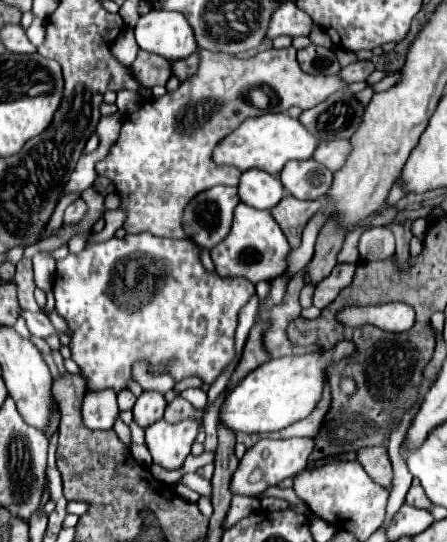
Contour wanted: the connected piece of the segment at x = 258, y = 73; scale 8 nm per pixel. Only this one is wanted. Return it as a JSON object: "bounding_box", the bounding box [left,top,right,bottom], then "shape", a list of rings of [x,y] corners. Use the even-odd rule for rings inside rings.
{"bounding_box":[96,46,346,238],"shape":[[[290,46],[290,48],[284,48],[284,50],[276,50],[276,48],[262,50],[262,52],[258,52],[258,54],[252,56],[252,58],[234,58],[234,56],[230,56],[230,54],[208,52],[208,50],[202,50],[202,48],[200,48],[198,52],[200,52],[200,66],[198,66],[198,72],[196,72],[194,76],[190,76],[188,80],[180,82],[180,86],[178,86],[176,90],[166,92],[166,94],[160,96],[160,98],[150,98],[140,110],[136,110],[132,116],[128,116],[128,118],[124,120],[124,124],[122,124],[122,130],[120,130],[118,140],[110,146],[108,156],[106,156],[102,162],[96,164],[96,172],[98,172],[100,176],[110,178],[110,180],[116,184],[118,194],[122,196],[122,206],[128,208],[128,220],[124,222],[124,230],[126,230],[128,234],[150,232],[150,234],[154,234],[154,236],[164,236],[164,238],[186,238],[186,234],[184,234],[184,230],[182,230],[182,220],[180,220],[184,204],[188,204],[188,200],[190,200],[194,194],[198,194],[198,192],[202,192],[202,190],[208,190],[208,188],[212,188],[212,186],[218,186],[218,184],[238,186],[238,180],[240,180],[240,174],[242,174],[242,172],[240,172],[238,168],[234,168],[234,166],[218,166],[218,164],[212,160],[212,150],[214,150],[214,146],[216,146],[220,140],[224,140],[230,132],[234,132],[246,118],[262,116],[262,114],[268,114],[268,112],[286,112],[286,110],[292,108],[292,106],[300,106],[302,110],[314,108],[316,104],[320,104],[322,100],[326,100],[330,94],[334,94],[336,90],[340,90],[340,88],[346,86],[338,76],[326,76],[326,74],[316,74],[316,76],[314,76],[314,74],[306,74],[306,72],[298,66],[296,50],[294,50],[292,46]],[[256,90],[260,90],[260,92],[266,96],[266,104],[264,104],[264,106],[262,106],[262,102],[260,102],[260,104],[254,102],[254,100],[258,100],[258,94],[254,94]]]}

